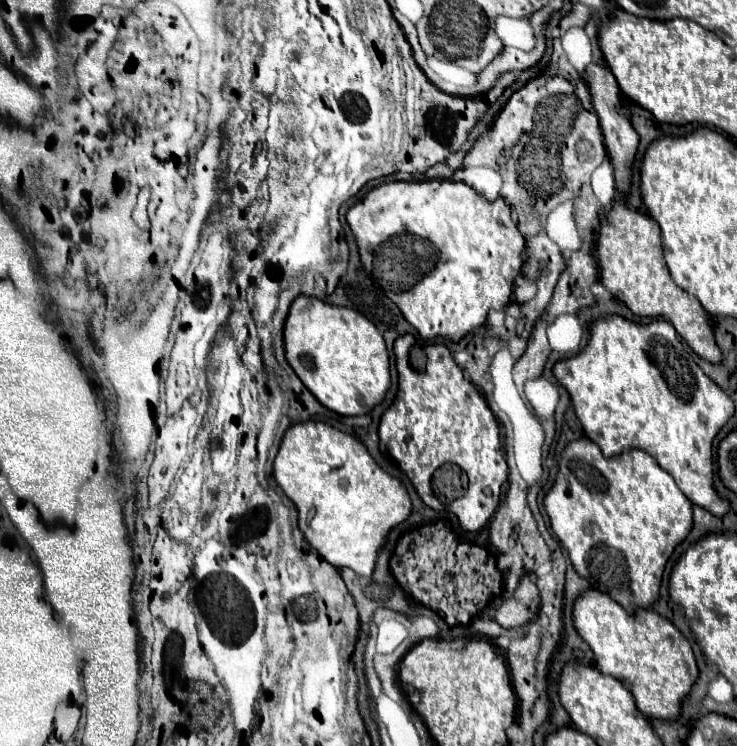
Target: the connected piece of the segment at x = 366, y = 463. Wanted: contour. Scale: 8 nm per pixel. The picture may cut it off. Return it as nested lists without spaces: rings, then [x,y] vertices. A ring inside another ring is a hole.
[[[299,422],[285,432],[275,456],[273,476],[283,492],[295,502],[299,510],[299,528],[311,548],[315,548],[335,568],[349,566],[361,576],[371,576],[387,534],[411,514],[411,498],[405,484],[387,474],[355,436],[345,434],[325,422]]]

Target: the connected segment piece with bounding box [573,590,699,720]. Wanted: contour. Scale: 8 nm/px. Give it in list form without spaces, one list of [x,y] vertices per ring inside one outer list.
[[[587,590],[583,596],[577,598],[573,616],[575,616],[577,632],[591,646],[595,654],[597,668],[603,674],[621,680],[631,690],[635,704],[643,716],[657,718],[657,720],[677,720],[681,716],[683,698],[691,692],[693,684],[697,682],[699,668],[689,640],[669,620],[665,620],[653,610],[637,610],[635,614],[625,614],[611,596],[597,590]]]

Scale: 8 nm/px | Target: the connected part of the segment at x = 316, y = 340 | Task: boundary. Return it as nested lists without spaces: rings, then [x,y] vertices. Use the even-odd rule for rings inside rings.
[[[297,296],[285,320],[285,356],[301,382],[329,410],[341,416],[369,414],[391,384],[389,354],[381,332],[351,308]]]

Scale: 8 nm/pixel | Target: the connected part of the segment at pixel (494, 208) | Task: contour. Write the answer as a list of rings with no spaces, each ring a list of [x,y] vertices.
[[[457,180],[385,182],[373,188],[371,192],[367,192],[363,200],[359,200],[349,208],[347,222],[357,238],[359,254],[361,250],[375,250],[387,238],[403,232],[415,234],[419,238],[427,238],[437,248],[439,258],[435,268],[427,276],[423,276],[417,284],[409,286],[409,292],[393,292],[395,294],[393,302],[399,306],[407,322],[419,330],[423,340],[447,336],[453,342],[459,342],[467,332],[485,324],[489,310],[505,310],[505,306],[511,302],[515,280],[517,276],[523,274],[521,254],[525,250],[525,238],[513,220],[511,208],[503,198],[489,202],[485,196],[475,192],[465,182],[457,182]]]

